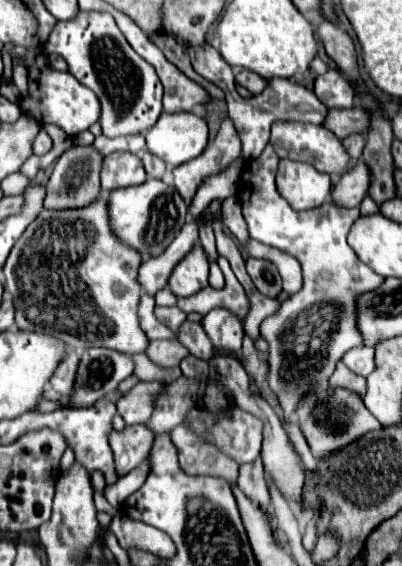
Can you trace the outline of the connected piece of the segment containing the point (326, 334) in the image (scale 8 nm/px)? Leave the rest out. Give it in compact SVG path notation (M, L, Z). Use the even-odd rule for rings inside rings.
M266 145L258 159L246 163L238 199L242 203L242 215L248 223L250 237L294 255L302 265L302 289L290 295L290 299L282 303L280 311L272 315L272 319L262 323L262 337L270 345L268 383L280 399L286 419L292 419L296 403L300 403L300 395L304 395L312 383L324 379L348 349L362 345L360 335L356 335L356 323L352 323L352 299L356 299L360 291L378 287L384 277L376 275L368 265L360 263L356 253L346 243L350 227L360 217L358 209L340 207L328 201L312 211L294 211L278 193L278 163L278 155L270 145ZM314 339L324 343L320 351L308 349L310 341ZM316 355L320 357L318 361L312 359Z

